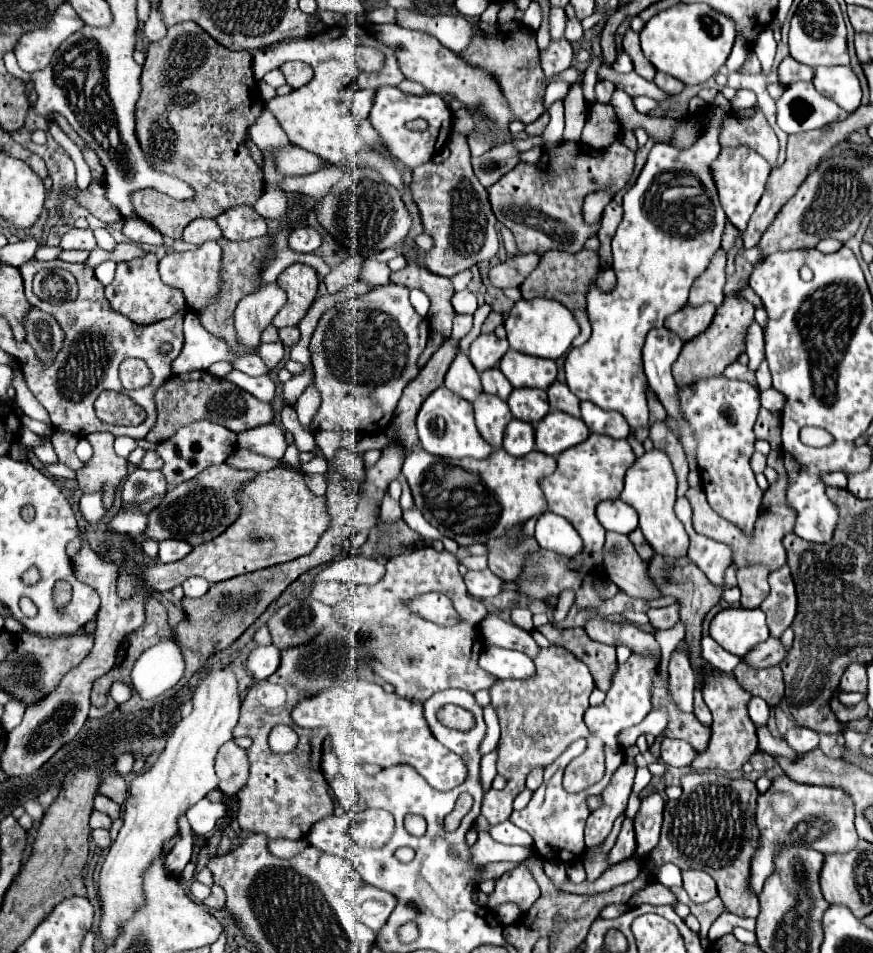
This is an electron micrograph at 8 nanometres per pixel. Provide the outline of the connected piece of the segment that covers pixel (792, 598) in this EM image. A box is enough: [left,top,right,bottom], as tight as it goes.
[760,566,796,638]

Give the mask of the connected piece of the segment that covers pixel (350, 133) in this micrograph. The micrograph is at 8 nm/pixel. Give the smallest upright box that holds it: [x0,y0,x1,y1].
[252,30,362,164]

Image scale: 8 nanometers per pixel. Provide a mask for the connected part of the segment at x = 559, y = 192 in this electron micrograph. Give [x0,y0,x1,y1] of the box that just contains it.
[488,140,634,254]

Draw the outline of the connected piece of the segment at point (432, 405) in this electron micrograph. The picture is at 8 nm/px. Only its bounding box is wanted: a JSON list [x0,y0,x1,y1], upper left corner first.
[416,386,494,458]

